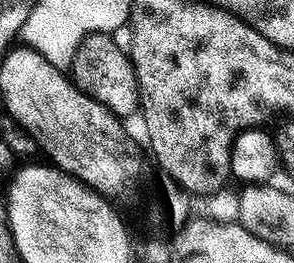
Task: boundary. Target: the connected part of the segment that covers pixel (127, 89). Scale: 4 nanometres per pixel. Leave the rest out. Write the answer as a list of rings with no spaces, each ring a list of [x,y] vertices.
[[[89,32],[76,46],[76,54],[72,58],[68,75],[75,86],[84,94],[88,94],[96,102],[100,102],[119,118],[127,118],[139,111],[138,79],[134,73],[134,64],[130,61],[127,49],[114,41],[109,32]]]

